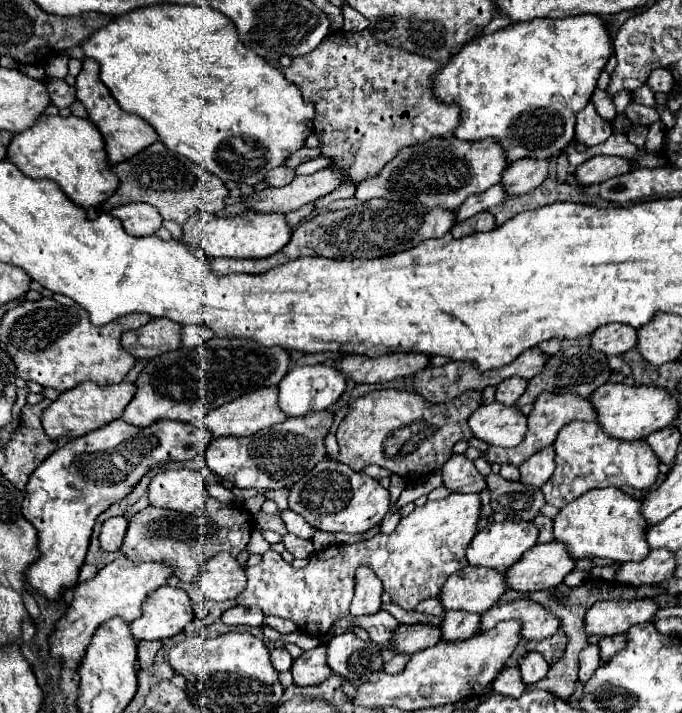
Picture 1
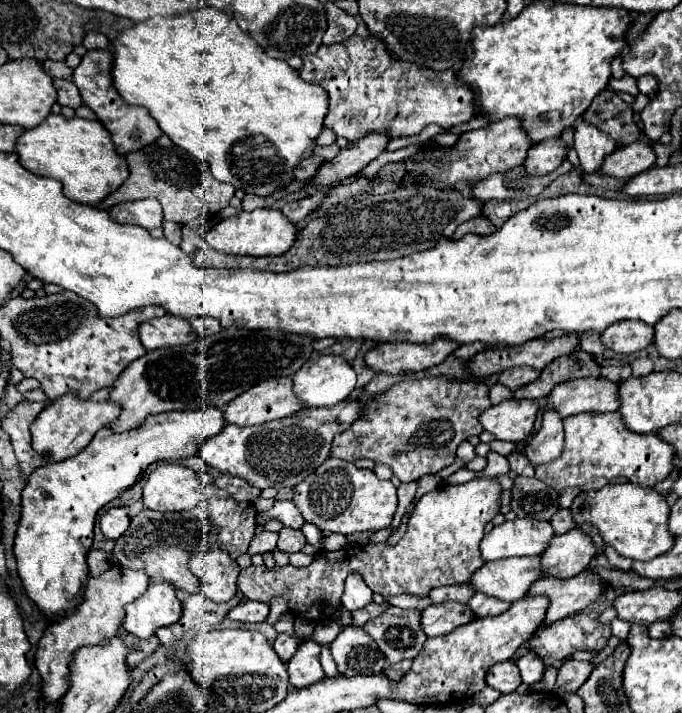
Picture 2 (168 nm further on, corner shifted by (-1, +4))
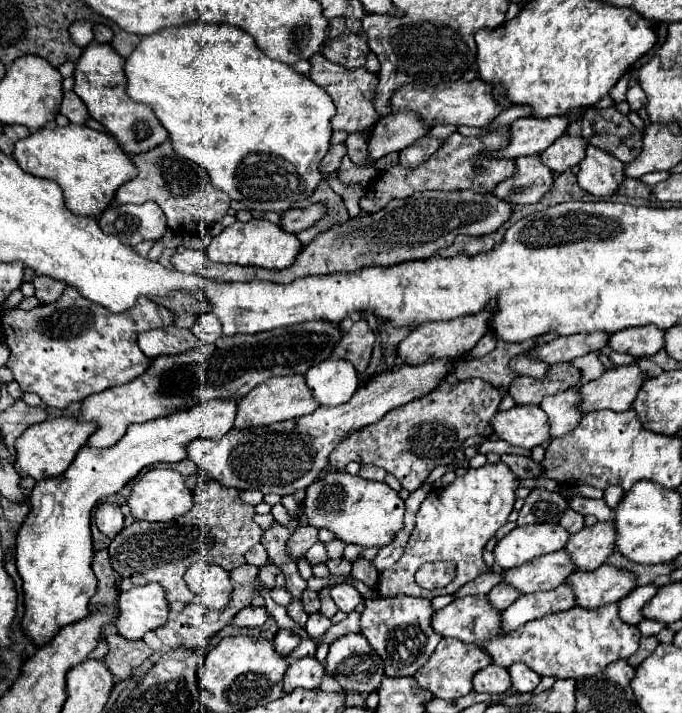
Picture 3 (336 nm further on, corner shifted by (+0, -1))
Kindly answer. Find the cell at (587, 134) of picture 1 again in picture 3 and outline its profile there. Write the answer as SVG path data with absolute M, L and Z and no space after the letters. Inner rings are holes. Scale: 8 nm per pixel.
M593 145L587 147L587 155L579 163L579 167L581 167L577 173L579 185L595 197L615 195L625 181L625 175L623 175L625 165L621 165L619 159L611 157L609 153Z

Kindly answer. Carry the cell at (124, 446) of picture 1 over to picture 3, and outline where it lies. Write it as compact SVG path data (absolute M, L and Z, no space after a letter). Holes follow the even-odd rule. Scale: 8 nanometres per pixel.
M215 399L195 405L169 417L131 425L123 439L109 449L81 447L75 461L61 477L43 479L31 493L31 513L17 535L17 571L23 579L25 617L23 633L35 643L45 645L65 625L89 615L89 599L97 591L97 577L91 571L95 557L91 543L91 509L101 497L117 493L137 473L155 463L175 463L187 457L185 447L195 437L221 439L233 429L239 399Z

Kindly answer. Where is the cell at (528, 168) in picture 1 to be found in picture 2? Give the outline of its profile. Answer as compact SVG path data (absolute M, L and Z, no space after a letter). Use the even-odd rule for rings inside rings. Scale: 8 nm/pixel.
M562 138L544 140L540 144L534 144L528 150L528 156L524 160L524 168L530 176L548 176L554 172L562 160L566 158L566 144Z

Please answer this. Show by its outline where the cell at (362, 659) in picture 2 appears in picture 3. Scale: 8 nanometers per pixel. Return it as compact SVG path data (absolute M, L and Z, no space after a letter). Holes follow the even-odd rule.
M349 633L329 645L325 671L343 691L371 693L383 679L383 661L361 633Z

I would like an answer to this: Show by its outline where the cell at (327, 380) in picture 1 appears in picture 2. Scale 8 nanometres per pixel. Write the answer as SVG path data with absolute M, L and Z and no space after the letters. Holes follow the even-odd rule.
M320 356L318 360L308 360L292 380L296 398L306 408L334 406L354 390L356 372L342 356Z

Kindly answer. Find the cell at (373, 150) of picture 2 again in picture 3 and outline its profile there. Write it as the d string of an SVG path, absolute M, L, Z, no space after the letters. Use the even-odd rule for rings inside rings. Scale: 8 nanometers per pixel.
M389 113L375 125L375 131L369 139L369 157L381 159L387 153L403 151L417 139L425 137L429 131L431 125L423 125L415 113Z

